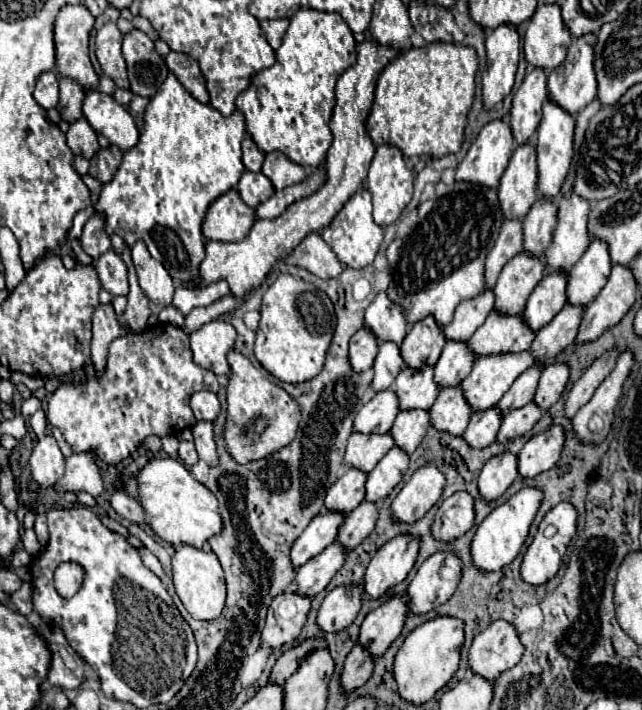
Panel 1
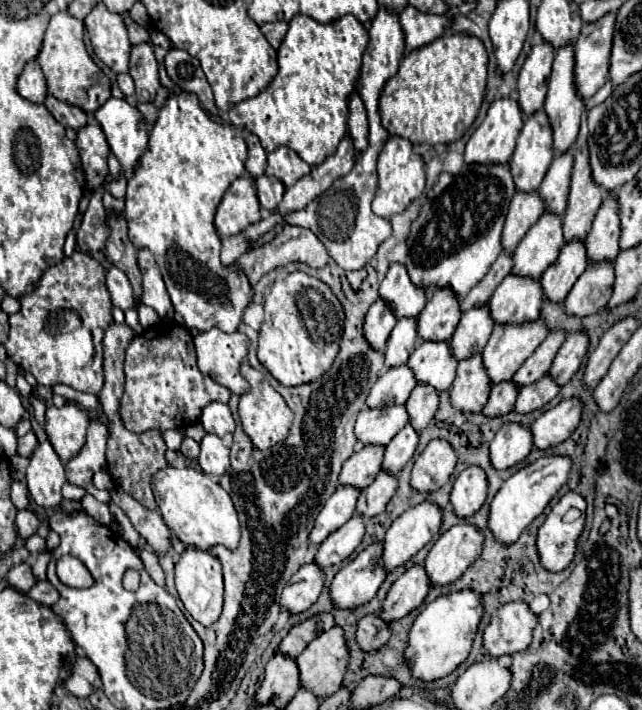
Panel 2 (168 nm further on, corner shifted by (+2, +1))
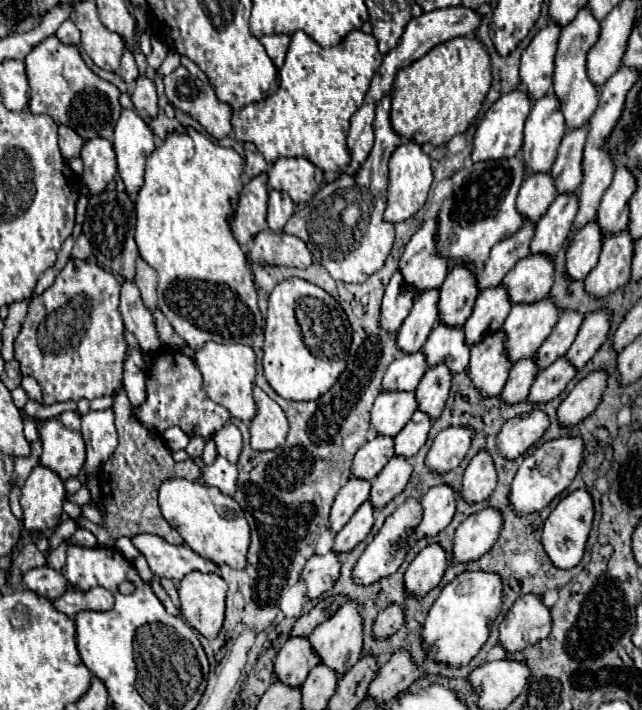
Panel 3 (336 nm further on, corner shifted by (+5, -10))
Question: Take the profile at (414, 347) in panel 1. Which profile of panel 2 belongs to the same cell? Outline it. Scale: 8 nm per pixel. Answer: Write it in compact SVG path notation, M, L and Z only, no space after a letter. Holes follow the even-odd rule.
M437 289L417 317L417 335L423 341L447 341L459 319L461 311L455 295L449 289Z

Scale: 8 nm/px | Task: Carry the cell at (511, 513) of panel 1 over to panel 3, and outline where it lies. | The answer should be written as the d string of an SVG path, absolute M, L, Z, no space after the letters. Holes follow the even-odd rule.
M562 436L534 448L534 452L528 454L524 462L520 464L516 478L512 482L510 500L516 512L530 514L530 512L546 508L554 496L558 496L562 490L570 486L570 482L578 474L582 458L584 458L584 440L580 436Z

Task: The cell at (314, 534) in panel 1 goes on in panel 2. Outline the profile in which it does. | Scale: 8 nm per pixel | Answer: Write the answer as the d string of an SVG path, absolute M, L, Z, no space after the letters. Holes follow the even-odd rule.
M339 487L323 505L311 533L309 533L309 545L317 547L321 545L333 531L337 531L341 525L345 525L355 511L355 501L359 497L359 489L355 487Z

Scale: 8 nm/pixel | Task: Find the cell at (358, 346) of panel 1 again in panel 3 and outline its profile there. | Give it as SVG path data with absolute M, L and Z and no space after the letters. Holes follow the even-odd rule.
M396 270L386 288L386 294L382 300L382 314L380 314L380 322L390 334L394 334L400 328L400 324L404 322L404 318L408 316L416 294L418 294L416 288L408 286L402 280L400 270Z

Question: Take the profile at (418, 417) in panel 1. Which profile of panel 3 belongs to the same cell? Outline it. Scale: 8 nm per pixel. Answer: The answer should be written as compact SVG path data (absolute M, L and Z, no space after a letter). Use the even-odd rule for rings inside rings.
M436 364L434 368L428 368L426 374L422 376L416 388L416 398L420 404L418 408L430 414L432 420L436 420L442 414L442 408L450 394L450 384L452 384L452 372L450 368L446 368L446 364Z

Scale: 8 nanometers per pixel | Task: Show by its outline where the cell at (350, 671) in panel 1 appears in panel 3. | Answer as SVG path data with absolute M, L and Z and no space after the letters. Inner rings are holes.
M394 602L388 604L376 618L374 622L374 634L378 638L388 638L392 636L396 630L400 630L400 626L404 624L404 606Z

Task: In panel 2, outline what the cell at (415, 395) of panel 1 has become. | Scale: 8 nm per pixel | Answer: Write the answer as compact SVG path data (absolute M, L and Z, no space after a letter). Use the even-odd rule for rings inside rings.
M423 341L407 361L419 385L433 385L439 393L449 389L455 377L457 361L449 353L449 341Z

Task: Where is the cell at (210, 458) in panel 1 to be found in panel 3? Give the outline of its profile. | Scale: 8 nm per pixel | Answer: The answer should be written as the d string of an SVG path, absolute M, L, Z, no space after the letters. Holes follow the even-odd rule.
M218 456L212 466L202 468L202 478L208 486L220 488L222 494L232 496L236 492L236 478L238 478L238 468L230 464L226 458Z

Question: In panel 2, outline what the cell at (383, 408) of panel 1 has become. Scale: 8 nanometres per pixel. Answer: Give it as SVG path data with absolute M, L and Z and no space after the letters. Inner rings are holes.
M407 365L389 369L373 385L367 397L367 407L379 409L381 405L403 405L415 385L415 377Z

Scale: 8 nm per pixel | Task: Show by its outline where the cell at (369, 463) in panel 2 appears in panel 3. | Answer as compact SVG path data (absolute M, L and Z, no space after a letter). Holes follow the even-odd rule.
M376 436L368 440L354 458L352 476L372 480L386 466L386 462L394 456L394 438L392 436Z

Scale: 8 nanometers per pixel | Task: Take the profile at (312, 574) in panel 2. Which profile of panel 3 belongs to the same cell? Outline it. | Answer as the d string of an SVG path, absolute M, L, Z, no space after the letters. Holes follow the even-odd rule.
M330 550L324 556L314 554L302 572L302 578L306 582L306 596L308 598L318 598L322 594L326 594L332 586L334 580L340 576L340 556L338 552Z

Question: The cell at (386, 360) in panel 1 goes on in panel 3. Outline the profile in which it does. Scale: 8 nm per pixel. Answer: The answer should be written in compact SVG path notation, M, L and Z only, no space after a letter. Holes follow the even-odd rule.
M430 288L420 292L414 300L412 310L398 332L398 348L402 352L418 352L434 324L438 324L438 292L440 288Z

